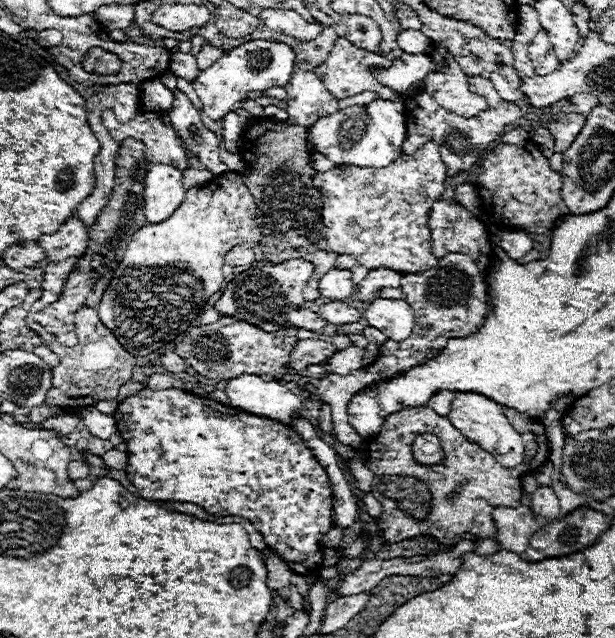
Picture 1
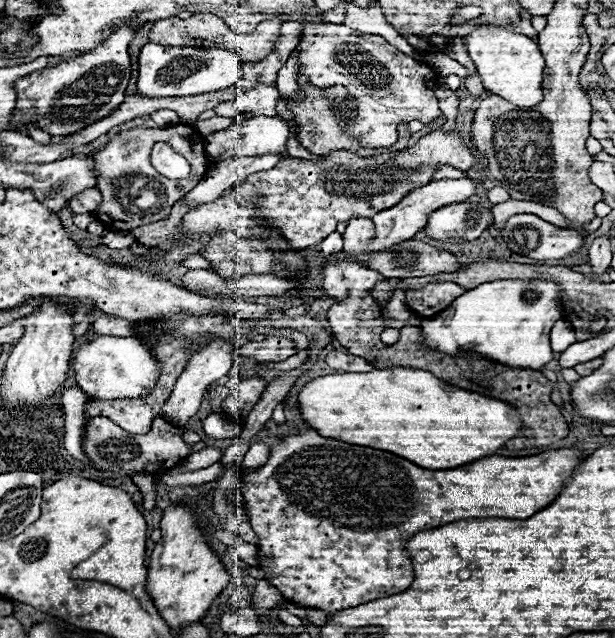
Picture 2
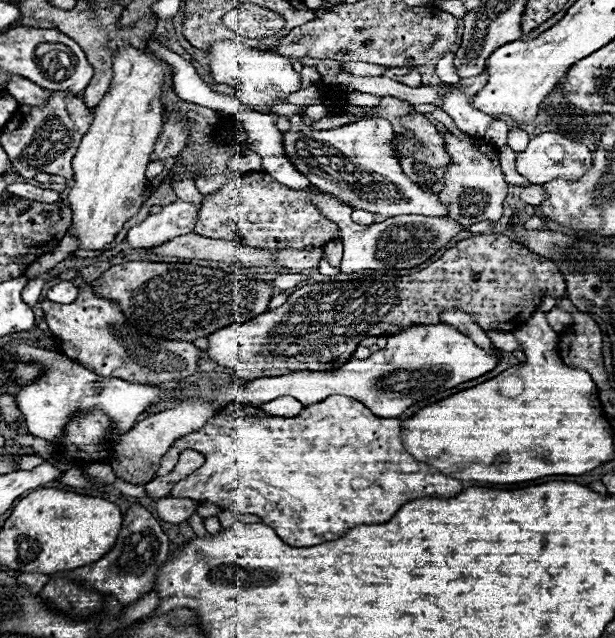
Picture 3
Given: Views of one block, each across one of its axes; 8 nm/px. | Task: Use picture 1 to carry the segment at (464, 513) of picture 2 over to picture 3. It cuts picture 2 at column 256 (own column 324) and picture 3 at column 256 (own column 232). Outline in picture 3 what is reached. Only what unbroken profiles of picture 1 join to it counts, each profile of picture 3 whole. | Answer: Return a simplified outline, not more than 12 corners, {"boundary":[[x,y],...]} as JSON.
{"boundary":[[348,396],[294,418],[232,402],[178,438],[170,496],[290,546],[388,522],[460,480]]}

